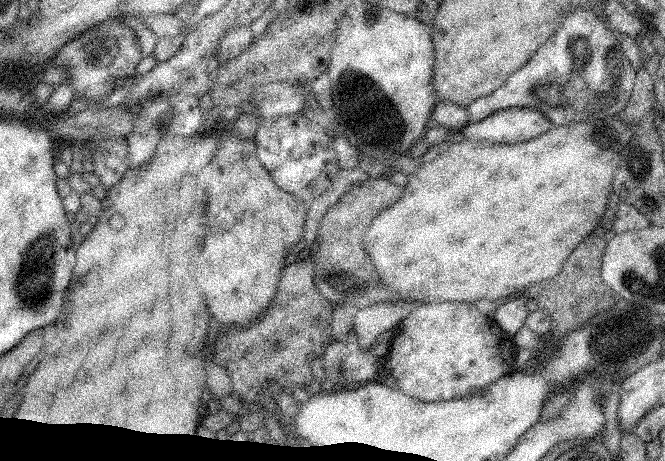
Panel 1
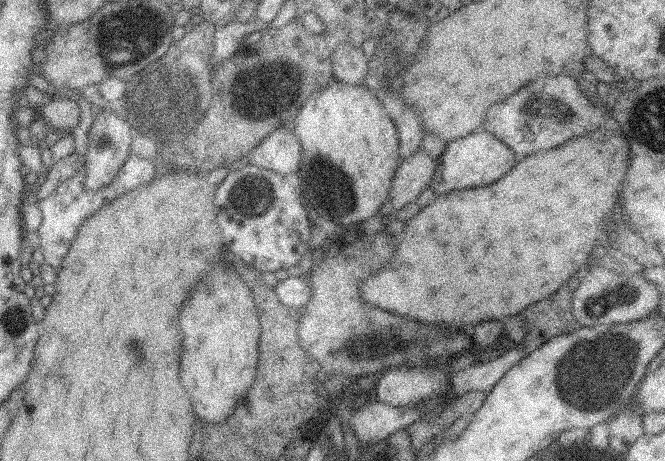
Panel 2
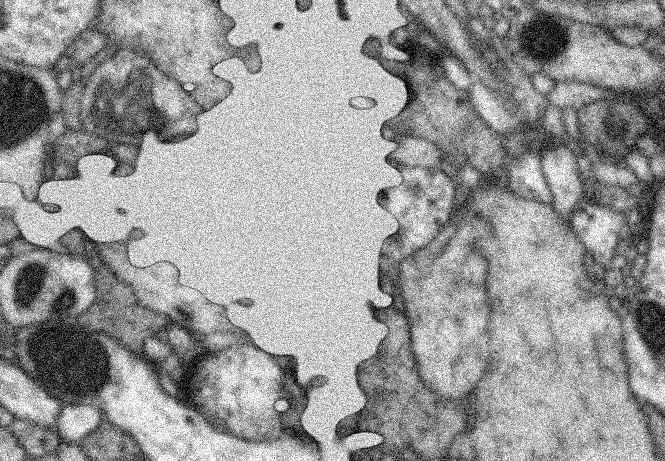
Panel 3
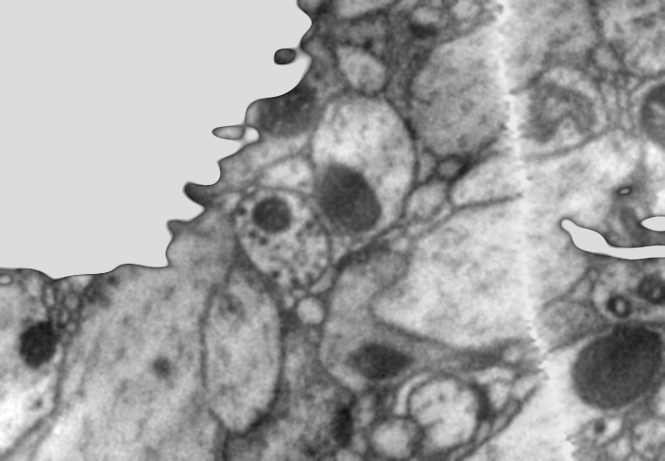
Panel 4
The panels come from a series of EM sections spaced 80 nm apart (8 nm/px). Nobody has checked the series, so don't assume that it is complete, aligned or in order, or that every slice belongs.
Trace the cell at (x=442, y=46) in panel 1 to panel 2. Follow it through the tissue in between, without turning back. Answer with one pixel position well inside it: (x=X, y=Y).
(x=533, y=27)

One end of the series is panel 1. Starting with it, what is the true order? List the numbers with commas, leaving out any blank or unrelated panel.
1, 3, 4, 2

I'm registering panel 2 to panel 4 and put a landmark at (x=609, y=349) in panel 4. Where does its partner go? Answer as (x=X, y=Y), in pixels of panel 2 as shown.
(x=585, y=353)

